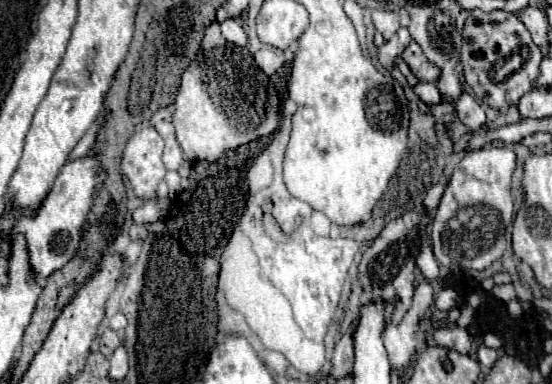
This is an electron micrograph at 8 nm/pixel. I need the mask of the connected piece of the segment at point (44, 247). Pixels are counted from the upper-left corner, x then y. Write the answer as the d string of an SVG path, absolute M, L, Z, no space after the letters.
M84 155L74 161L64 163L60 169L56 183L48 197L44 199L40 211L36 217L24 217L16 225L16 233L24 233L28 241L28 253L30 253L30 263L36 279L46 279L60 267L64 267L78 251L78 245L82 241L84 233L84 223L88 217L88 211L92 207L92 201L98 193L98 187L104 183L106 171L100 165L100 159L94 155Z

